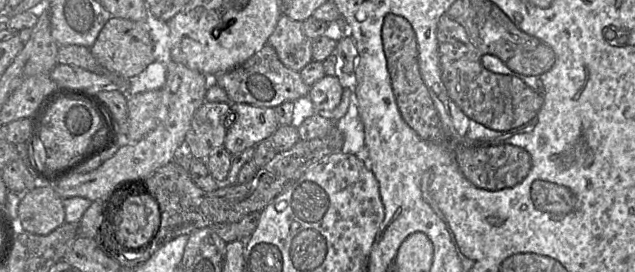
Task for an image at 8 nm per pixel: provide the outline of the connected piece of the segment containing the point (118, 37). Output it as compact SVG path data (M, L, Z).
M111 17L90 48L94 58L109 71L129 79L140 74L153 62L153 42L146 23Z

